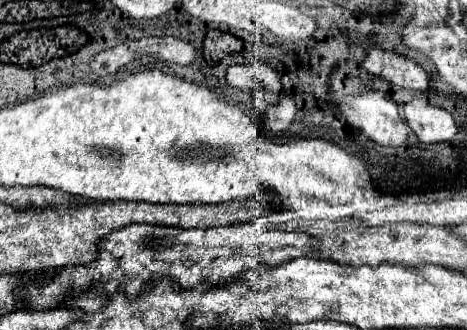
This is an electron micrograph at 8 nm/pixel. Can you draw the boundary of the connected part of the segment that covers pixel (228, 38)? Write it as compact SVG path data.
M209 31L203 41L203 55L209 65L217 65L225 55L239 53L241 49L243 49L243 41L231 33L223 33L223 31Z

